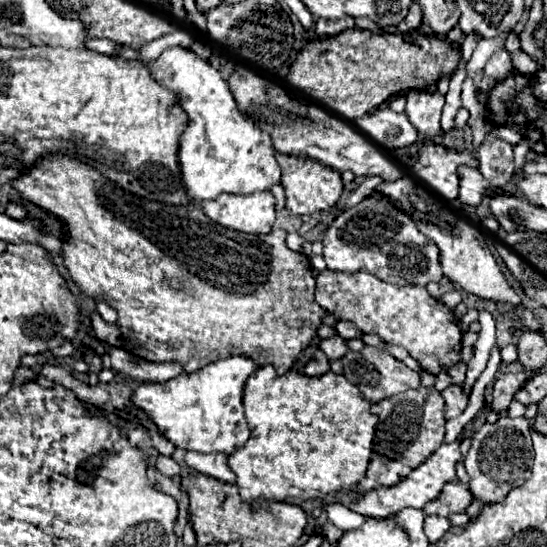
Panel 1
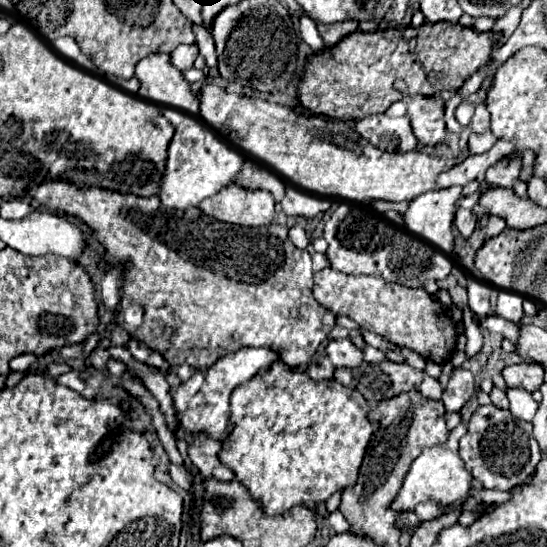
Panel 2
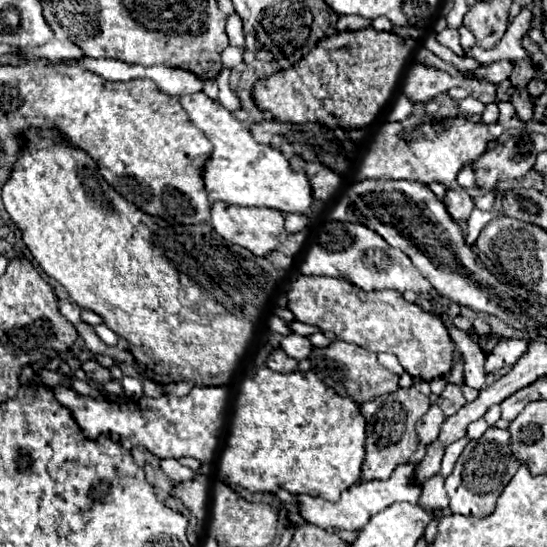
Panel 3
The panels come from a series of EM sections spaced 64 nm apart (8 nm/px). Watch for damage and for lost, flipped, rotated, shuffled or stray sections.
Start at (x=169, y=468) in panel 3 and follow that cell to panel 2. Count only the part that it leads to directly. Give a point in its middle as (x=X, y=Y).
(x=180, y=476)

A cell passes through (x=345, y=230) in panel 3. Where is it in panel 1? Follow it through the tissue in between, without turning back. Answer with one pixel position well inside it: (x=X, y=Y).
(x=372, y=236)

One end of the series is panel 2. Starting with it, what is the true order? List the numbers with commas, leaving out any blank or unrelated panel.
2, 1, 3

